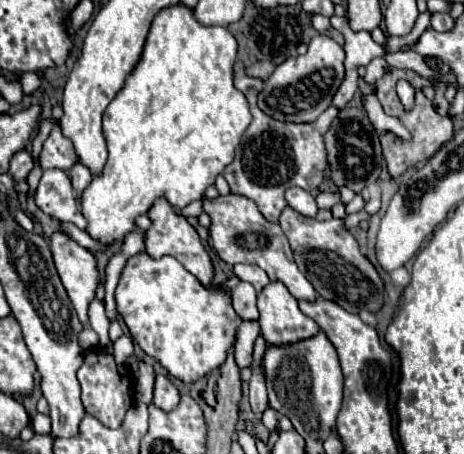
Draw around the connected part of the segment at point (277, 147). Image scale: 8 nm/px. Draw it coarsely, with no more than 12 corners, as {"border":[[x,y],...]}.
{"border":[[238,77],[254,121],[224,169],[232,193],[276,223],[284,191],[324,181],[330,105],[280,123],[256,105],[262,81]]}

